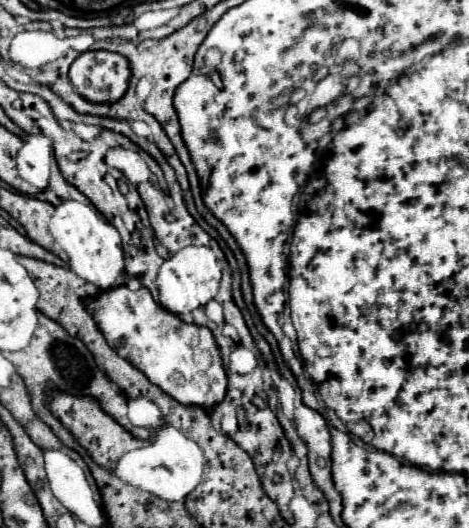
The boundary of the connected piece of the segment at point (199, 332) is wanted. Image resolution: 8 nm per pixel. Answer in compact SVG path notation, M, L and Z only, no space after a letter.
M119 286L91 298L87 308L95 316L107 344L177 402L203 410L213 410L223 402L227 394L227 376L219 346L207 326L187 324L167 312L153 300L147 288L129 290L127 286Z

